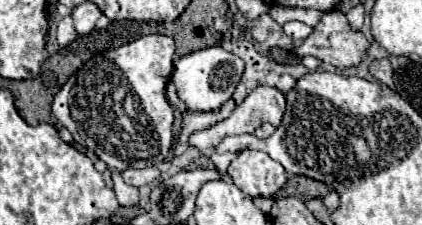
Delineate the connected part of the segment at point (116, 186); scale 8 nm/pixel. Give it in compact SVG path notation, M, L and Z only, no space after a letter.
M111 171L111 177L113 177L113 191L117 195L117 201L119 205L137 205L139 203L139 191L137 187L131 187L123 181L121 173L119 171Z

